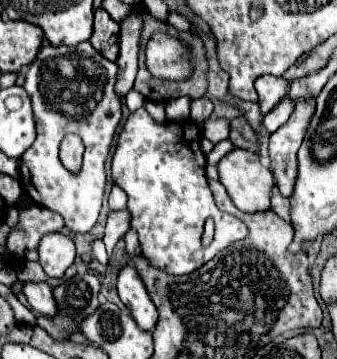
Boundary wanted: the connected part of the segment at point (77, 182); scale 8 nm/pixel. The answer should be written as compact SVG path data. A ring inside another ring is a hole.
M90 41L78 47L44 45L26 71L24 89L32 99L38 137L20 159L22 189L38 205L60 213L72 233L88 233L102 207L104 163L122 117L122 105L114 93L116 73L118 65L94 51ZM66 133L76 133L84 141L86 151L80 173L70 173L58 159L58 147Z

